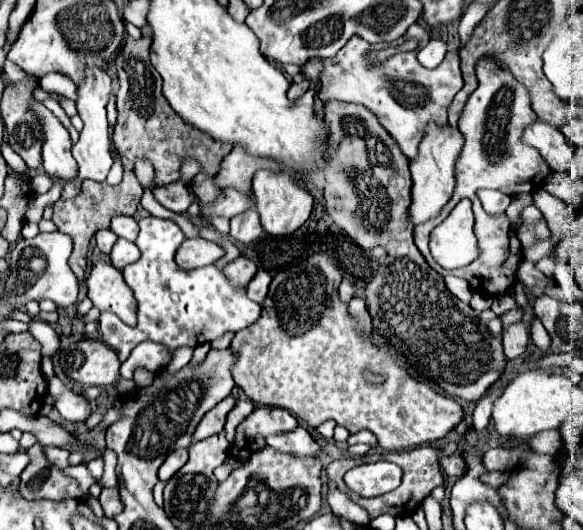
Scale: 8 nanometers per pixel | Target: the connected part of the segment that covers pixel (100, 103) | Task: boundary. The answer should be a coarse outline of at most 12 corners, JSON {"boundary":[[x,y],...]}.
{"boundary":[[86,68],[76,108],[84,122],[72,154],[80,176],[106,180],[110,76]]}

